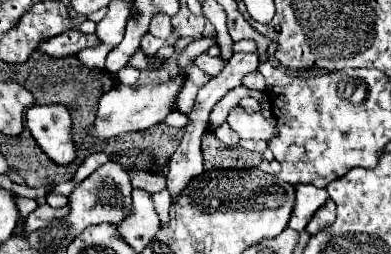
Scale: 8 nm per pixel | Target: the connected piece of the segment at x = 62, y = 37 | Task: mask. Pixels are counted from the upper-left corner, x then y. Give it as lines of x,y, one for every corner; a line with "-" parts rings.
68,29
64,33
52,37
50,41
44,41
38,49
46,51
52,57
68,57
68,55
76,55
80,49
86,49
92,45
100,45
100,39
94,33
86,35
78,29

